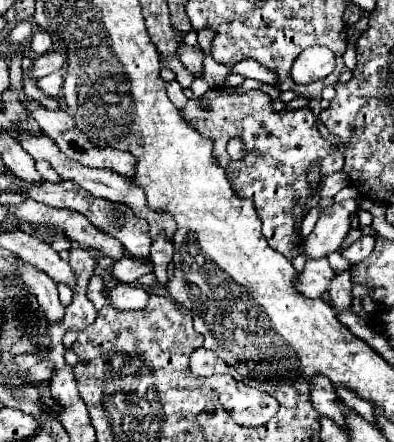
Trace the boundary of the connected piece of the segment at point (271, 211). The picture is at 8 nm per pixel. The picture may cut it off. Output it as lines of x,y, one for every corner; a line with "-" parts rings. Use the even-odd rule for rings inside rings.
207,91
205,99
211,103
211,111
203,111
199,101
189,101
181,111
191,127
201,135
213,139
215,157
219,165
227,171
235,193
241,199
251,199
259,219
263,221
263,235
269,245
283,253
287,259
299,253
299,235
293,225
301,211
305,209
309,197
307,169
315,159
323,159
337,147
323,139
317,129
315,115
311,109
293,109
287,113
277,113
271,107
271,99
263,91
247,91
243,95
229,95
219,91
-
231,137
241,137
247,145
247,155
241,161
233,161
227,155
227,141

